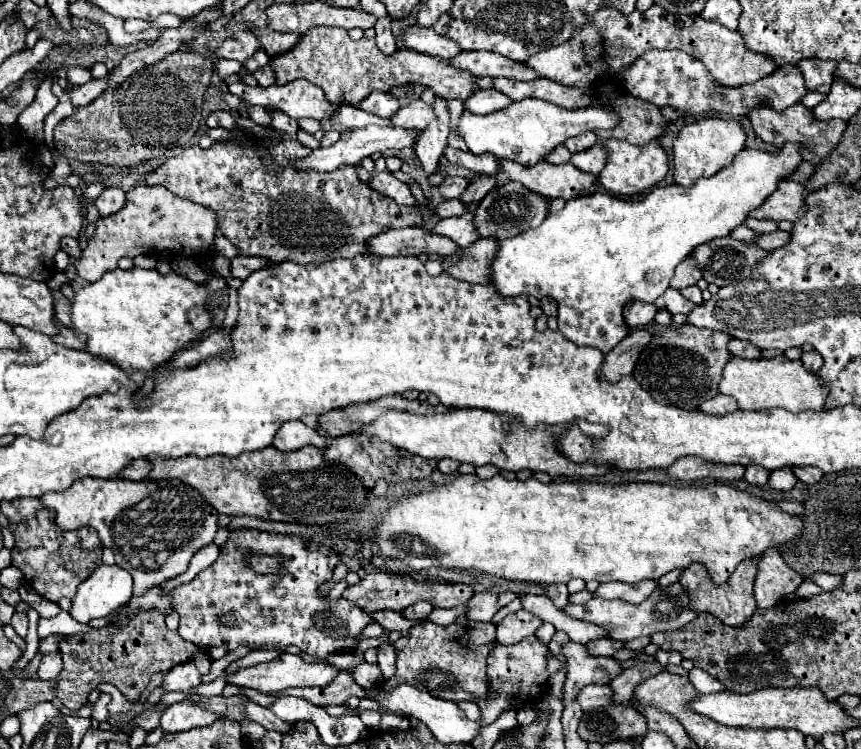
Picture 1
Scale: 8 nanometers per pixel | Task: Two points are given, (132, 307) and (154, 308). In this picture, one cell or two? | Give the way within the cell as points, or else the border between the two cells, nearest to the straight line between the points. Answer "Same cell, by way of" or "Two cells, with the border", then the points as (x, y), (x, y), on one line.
Same cell, by way of (143, 306)

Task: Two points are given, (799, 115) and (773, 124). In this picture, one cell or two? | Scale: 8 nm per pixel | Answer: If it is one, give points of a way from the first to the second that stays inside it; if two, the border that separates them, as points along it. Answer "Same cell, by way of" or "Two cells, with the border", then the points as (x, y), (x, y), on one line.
Same cell, by way of (786, 120)

